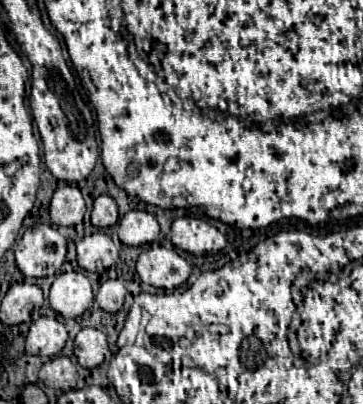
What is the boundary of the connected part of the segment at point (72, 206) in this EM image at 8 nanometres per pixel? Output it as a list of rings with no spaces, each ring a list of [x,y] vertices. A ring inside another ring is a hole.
[[[68,183],[60,189],[56,189],[52,201],[50,201],[50,219],[56,225],[78,225],[82,223],[86,213],[84,197],[76,183]]]

